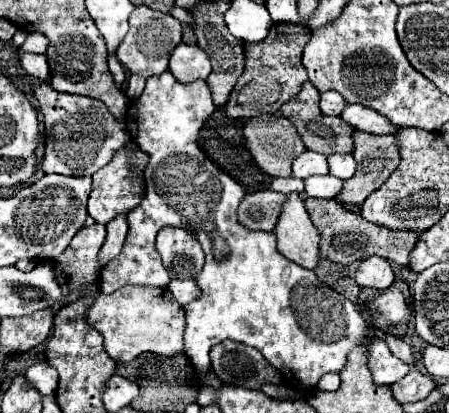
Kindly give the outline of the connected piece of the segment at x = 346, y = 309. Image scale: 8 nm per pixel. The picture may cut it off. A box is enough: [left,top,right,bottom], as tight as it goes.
[101,71,409,389]

